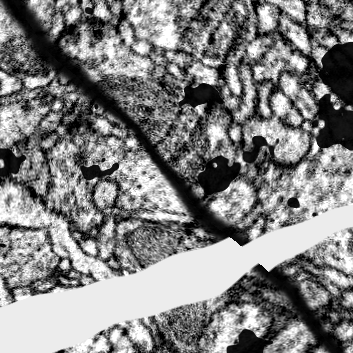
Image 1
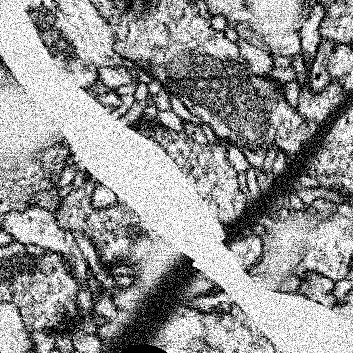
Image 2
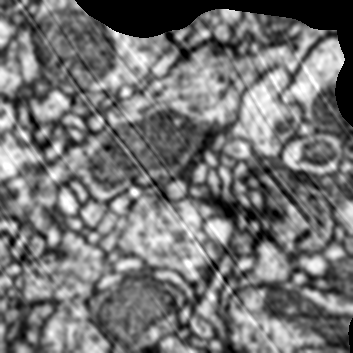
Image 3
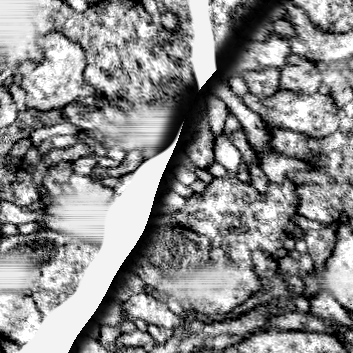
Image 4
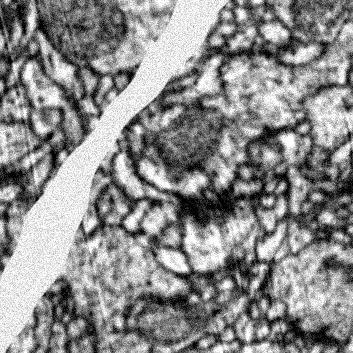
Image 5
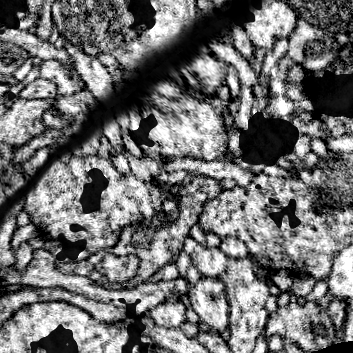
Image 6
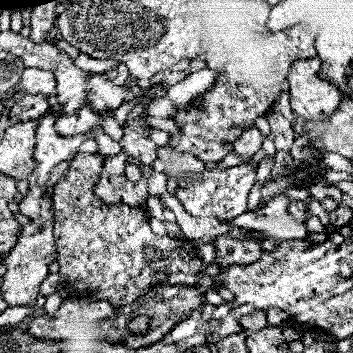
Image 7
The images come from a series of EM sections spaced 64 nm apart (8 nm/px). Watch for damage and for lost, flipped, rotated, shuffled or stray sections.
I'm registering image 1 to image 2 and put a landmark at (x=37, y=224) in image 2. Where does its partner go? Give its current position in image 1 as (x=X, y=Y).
(x=26, y=206)

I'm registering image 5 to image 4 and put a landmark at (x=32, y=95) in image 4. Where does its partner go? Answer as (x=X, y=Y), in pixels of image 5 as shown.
(x=343, y=141)

